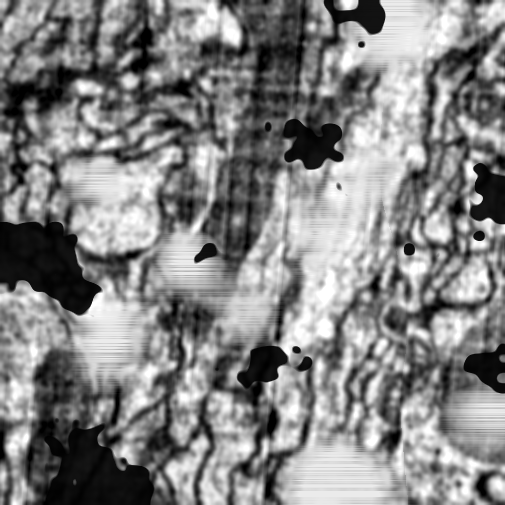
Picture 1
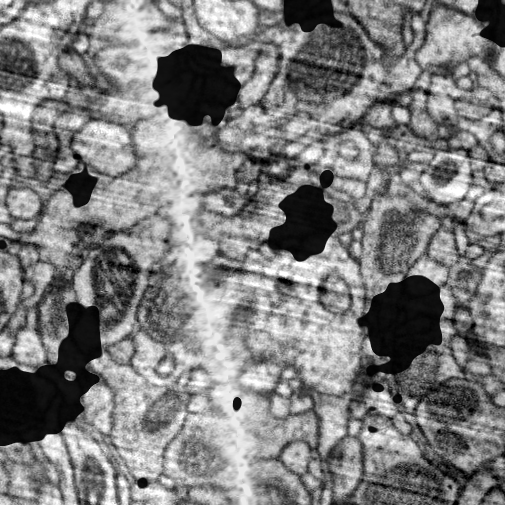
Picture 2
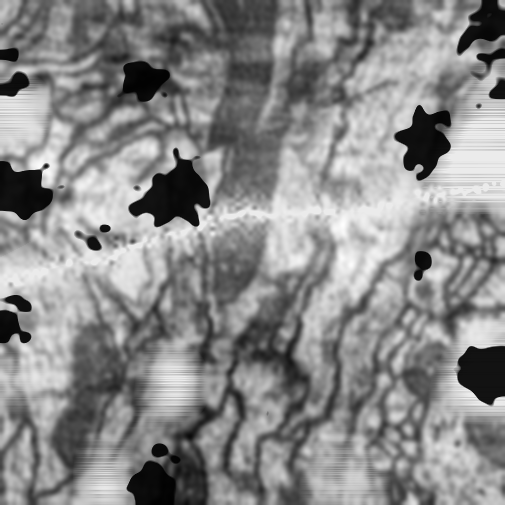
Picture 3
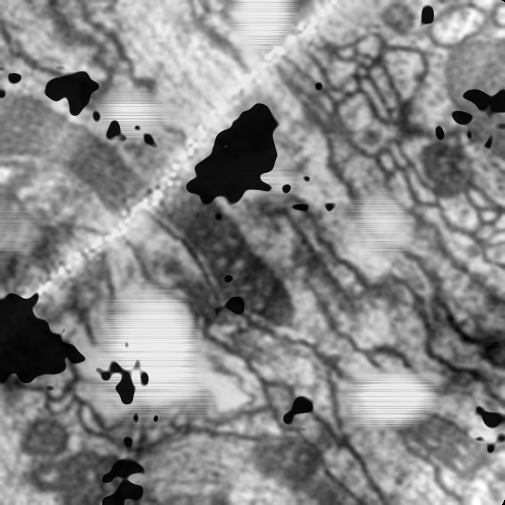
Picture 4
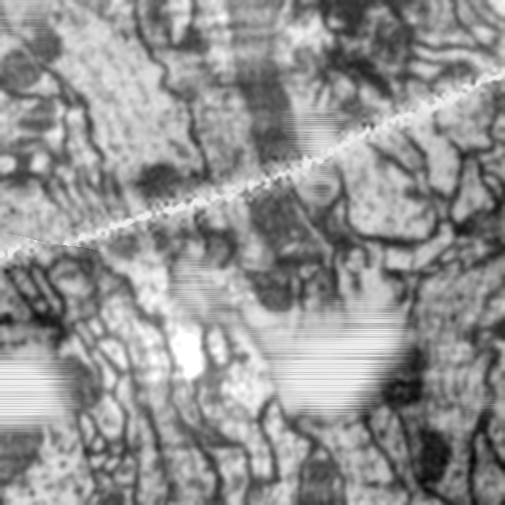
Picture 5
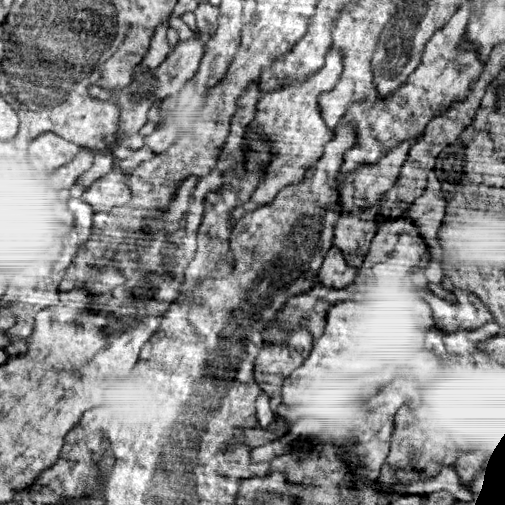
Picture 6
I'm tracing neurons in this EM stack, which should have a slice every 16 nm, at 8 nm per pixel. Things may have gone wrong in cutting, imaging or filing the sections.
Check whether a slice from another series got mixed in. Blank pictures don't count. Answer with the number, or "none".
2

